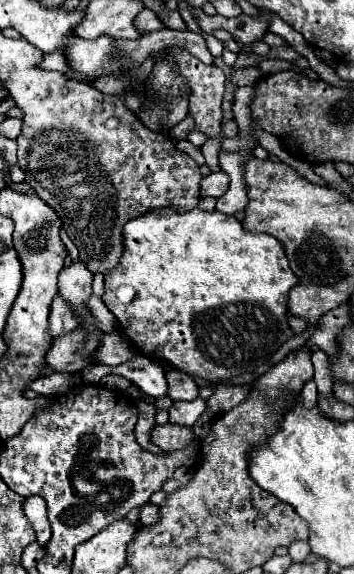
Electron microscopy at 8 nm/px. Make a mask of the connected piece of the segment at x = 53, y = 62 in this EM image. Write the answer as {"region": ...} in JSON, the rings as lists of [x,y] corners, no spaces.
{"region":[[[61,51],[43,55],[41,67],[43,67],[43,69],[49,69],[49,71],[61,71],[61,73],[67,73],[67,71],[69,71],[69,67],[67,67],[67,59],[63,57]]]}

